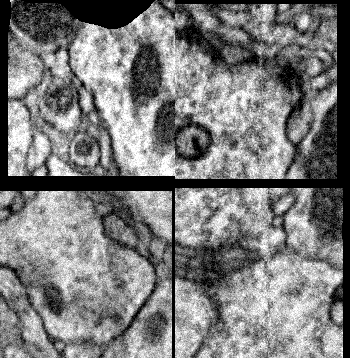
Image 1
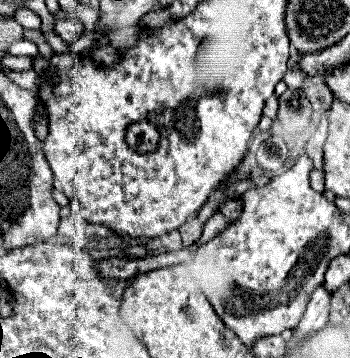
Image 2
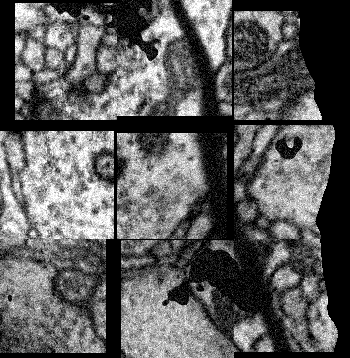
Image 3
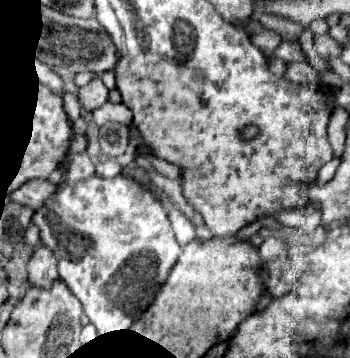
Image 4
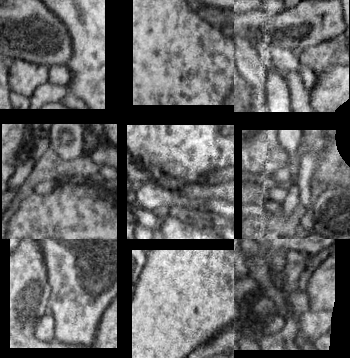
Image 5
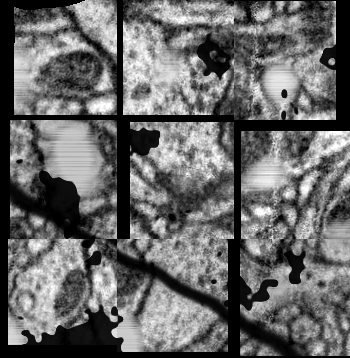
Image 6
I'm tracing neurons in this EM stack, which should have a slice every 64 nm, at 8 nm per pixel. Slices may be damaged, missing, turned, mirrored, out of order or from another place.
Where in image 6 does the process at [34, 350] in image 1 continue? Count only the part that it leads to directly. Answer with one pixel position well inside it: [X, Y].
[38, 241]

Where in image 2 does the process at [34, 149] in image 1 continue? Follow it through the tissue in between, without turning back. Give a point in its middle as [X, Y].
[313, 148]

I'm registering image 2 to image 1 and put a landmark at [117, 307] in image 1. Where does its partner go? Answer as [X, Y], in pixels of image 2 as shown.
[228, 295]

